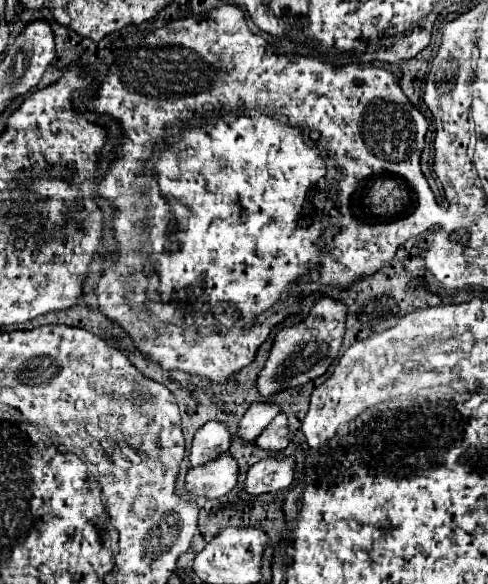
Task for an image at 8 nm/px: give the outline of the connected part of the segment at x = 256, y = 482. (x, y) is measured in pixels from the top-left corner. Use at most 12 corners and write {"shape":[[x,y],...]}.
{"shape":[[265,457],[247,471],[249,495],[293,483],[293,457]]}

